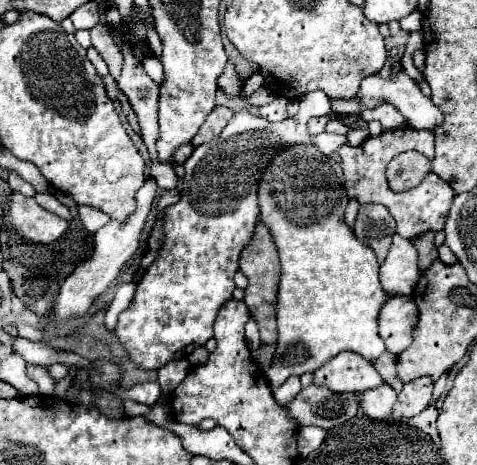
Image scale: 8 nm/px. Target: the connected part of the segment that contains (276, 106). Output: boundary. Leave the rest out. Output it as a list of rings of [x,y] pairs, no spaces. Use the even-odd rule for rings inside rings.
[[[283,95],[277,96],[271,103],[259,108],[259,115],[268,121],[278,122],[287,118],[289,100]]]

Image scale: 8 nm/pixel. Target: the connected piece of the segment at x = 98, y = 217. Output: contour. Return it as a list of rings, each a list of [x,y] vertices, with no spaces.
[[[79,205],[79,219],[83,221],[83,227],[91,233],[99,231],[103,225],[111,221],[103,211],[93,211],[93,207],[87,207],[87,205]]]

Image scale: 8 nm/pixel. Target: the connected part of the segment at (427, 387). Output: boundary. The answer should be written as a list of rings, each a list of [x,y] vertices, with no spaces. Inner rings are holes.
[[[423,375],[421,379],[413,379],[409,381],[403,391],[399,393],[399,399],[393,407],[393,415],[395,417],[413,417],[417,413],[421,413],[429,401],[431,401],[431,395],[433,395],[433,379],[429,379],[429,375]]]

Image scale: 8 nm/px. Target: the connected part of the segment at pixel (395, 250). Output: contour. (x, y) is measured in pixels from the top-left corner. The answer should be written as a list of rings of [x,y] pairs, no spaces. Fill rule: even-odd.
[[[395,233],[389,255],[379,271],[379,279],[385,291],[391,291],[393,295],[411,295],[419,281],[417,259],[419,253],[413,243]]]

